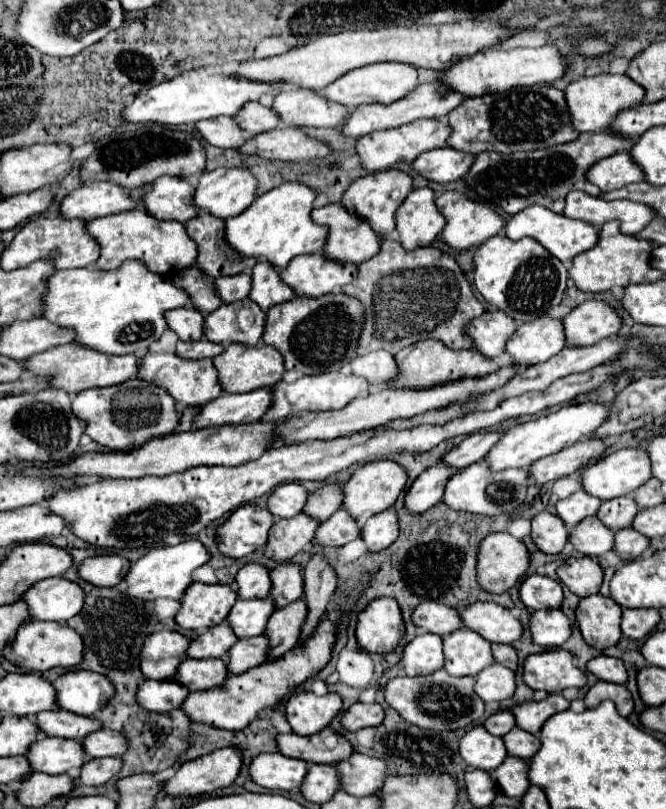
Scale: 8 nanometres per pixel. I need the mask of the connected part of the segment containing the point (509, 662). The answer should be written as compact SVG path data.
M494 644L494 646L492 646L492 654L494 654L494 658L496 658L498 664L504 664L504 666L508 666L508 668L512 668L512 670L518 668L518 654L516 654L514 646Z

